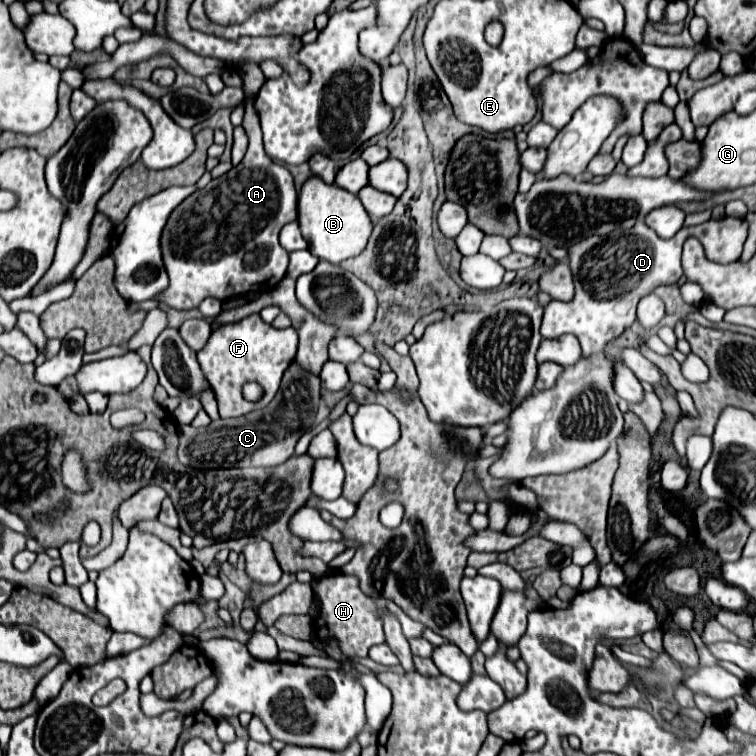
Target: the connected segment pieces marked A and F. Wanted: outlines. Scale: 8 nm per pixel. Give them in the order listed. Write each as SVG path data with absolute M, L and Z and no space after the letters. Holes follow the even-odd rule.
M245 96L245 120L243 128L249 136L249 148L241 164L233 166L227 174L219 180L211 180L203 190L195 190L187 196L167 218L167 224L161 232L161 252L163 264L169 274L169 286L157 294L157 304L165 304L175 310L191 310L197 308L199 302L207 296L213 298L233 298L239 294L247 294L251 290L271 290L287 272L287 250L279 244L279 230L287 224L297 220L297 190L293 186L291 172L273 162L263 148L261 140L261 126L259 116L255 110L255 96Z
M251 314L245 320L239 320L235 324L223 324L217 330L213 330L207 344L197 352L197 360L215 392L219 404L219 416L237 418L251 410L265 408L277 394L281 376L287 370L287 366L293 362L295 352L297 352L295 330L293 328L277 330L271 324L263 322L259 314ZM247 382L257 382L263 388L263 396L259 402L249 402L243 398L243 386Z

